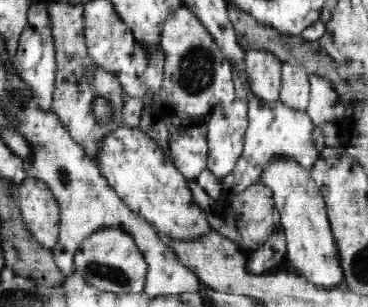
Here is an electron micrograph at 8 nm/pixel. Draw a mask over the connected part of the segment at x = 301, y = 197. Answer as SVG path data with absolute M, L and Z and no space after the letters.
M271 159L260 183L271 188L273 200L280 214L282 237L286 241L285 260L298 271L308 283L324 289L346 285L341 268L338 243L331 230L325 201L310 172L291 159Z

